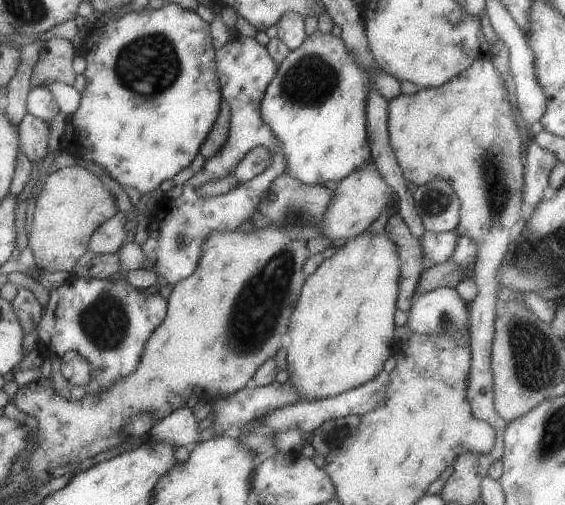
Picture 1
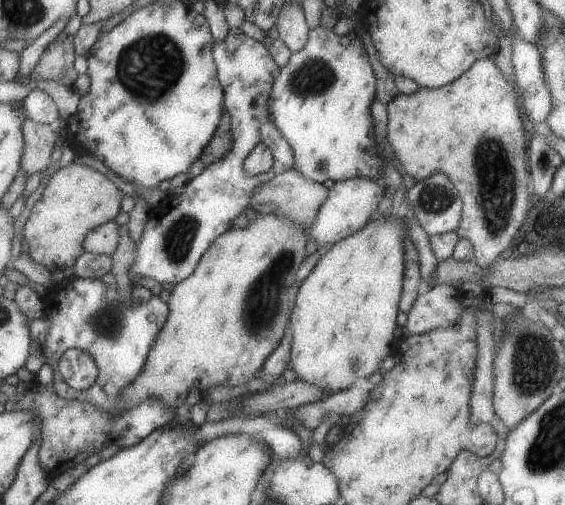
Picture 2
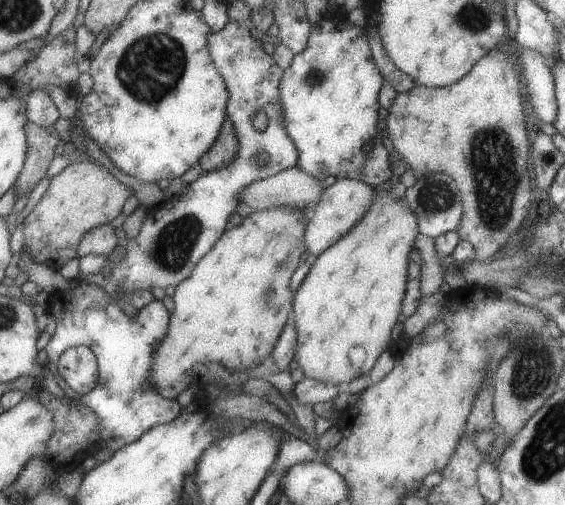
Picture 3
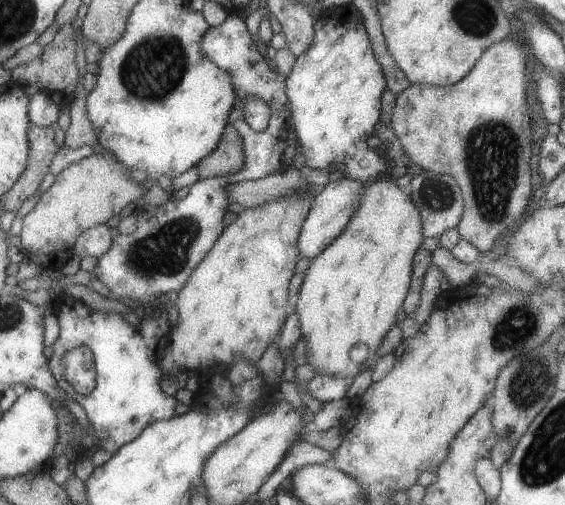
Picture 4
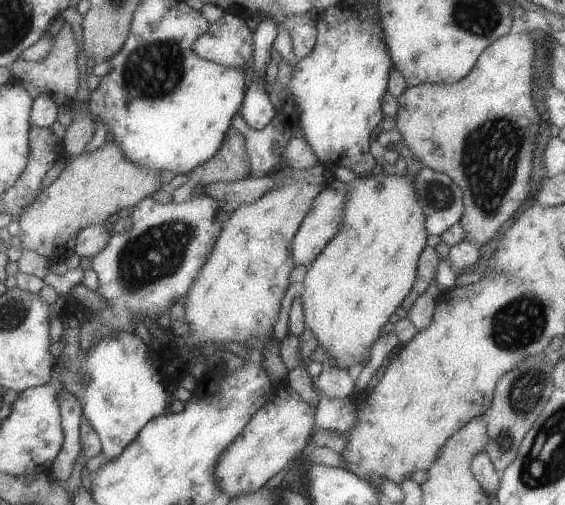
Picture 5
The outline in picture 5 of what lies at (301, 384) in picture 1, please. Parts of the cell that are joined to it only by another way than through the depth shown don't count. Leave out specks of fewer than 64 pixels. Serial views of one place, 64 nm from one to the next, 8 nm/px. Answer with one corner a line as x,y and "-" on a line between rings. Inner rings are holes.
406,163
384,164
368,176
357,176
352,182
344,182
348,196
342,208
342,224
324,251
309,265
304,278
302,308
305,327
312,330
318,347
330,354
333,368
349,371
352,366
368,362
374,342
390,328
390,316
402,305
416,282
418,260
427,246
428,230
414,187
416,175
411,176
405,167

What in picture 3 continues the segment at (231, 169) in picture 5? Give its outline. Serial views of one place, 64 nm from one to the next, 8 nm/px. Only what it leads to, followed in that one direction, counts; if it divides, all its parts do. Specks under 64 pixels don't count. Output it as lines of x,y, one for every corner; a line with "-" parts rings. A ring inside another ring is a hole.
230,119
222,123
217,139
210,148
199,158
199,164
204,172
213,171
229,163
238,150
238,139
235,126

